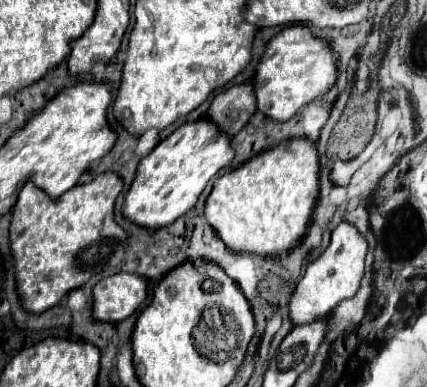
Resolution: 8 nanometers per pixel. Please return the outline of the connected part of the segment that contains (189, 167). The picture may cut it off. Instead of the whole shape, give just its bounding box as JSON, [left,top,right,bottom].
[121,118,233,230]

